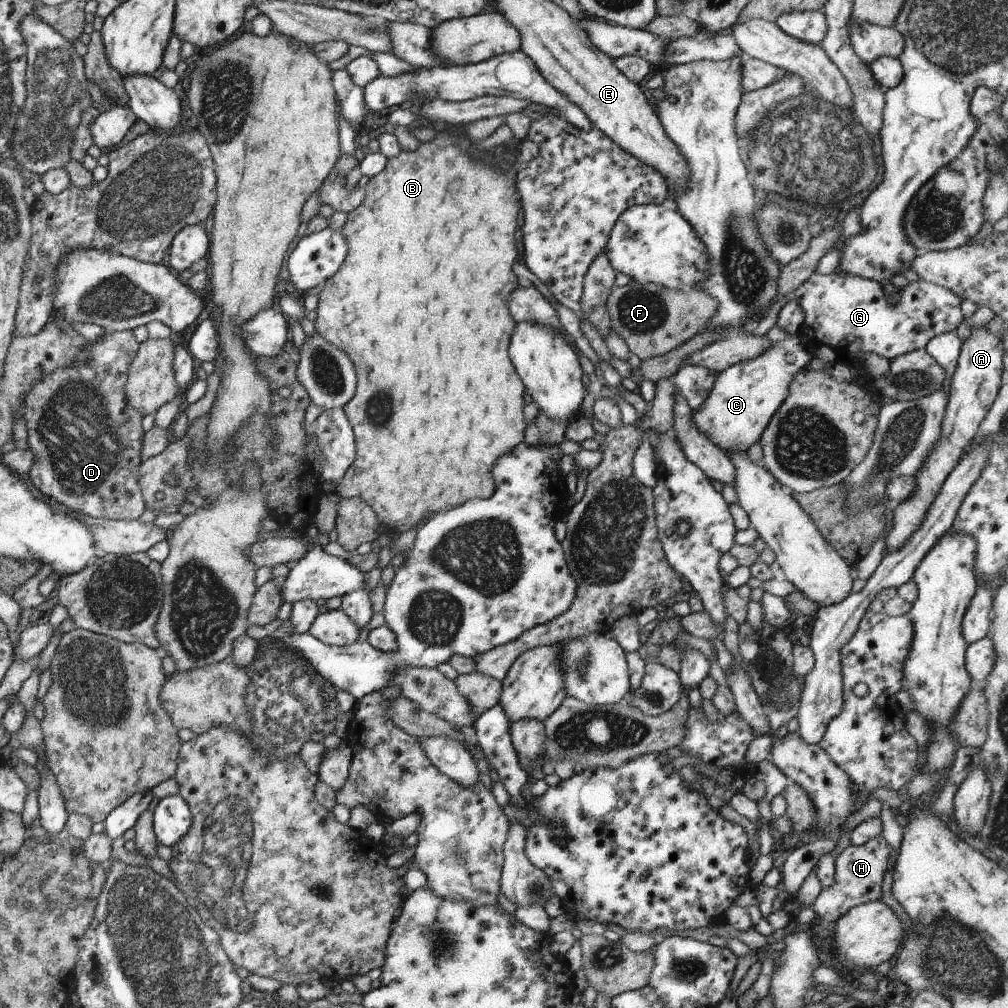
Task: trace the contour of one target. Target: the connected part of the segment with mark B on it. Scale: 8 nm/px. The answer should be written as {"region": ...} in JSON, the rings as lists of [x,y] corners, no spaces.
{"region":[[[438,133],[431,141],[422,142],[415,152],[402,151],[399,156],[388,159],[388,163],[386,164],[384,170],[382,170],[380,174],[372,177],[370,182],[368,182],[368,185],[365,187],[364,190],[366,192],[366,197],[362,202],[362,205],[347,214],[346,223],[341,229],[341,236],[346,240],[348,248],[346,259],[340,266],[340,269],[334,275],[332,275],[331,278],[328,278],[322,285],[323,288],[322,292],[319,294],[318,309],[316,310],[318,318],[316,318],[315,327],[318,334],[322,336],[322,340],[330,342],[332,346],[340,348],[340,352],[348,354],[348,358],[352,360],[352,364],[354,364],[354,368],[356,368],[357,390],[354,397],[343,407],[349,424],[353,429],[356,457],[352,466],[348,468],[348,471],[346,474],[344,474],[344,477],[336,485],[334,492],[338,495],[338,497],[340,497],[341,500],[358,498],[367,506],[370,506],[371,510],[375,513],[375,518],[378,520],[378,523],[382,527],[383,531],[394,532],[396,534],[404,533],[412,529],[416,529],[416,531],[418,531],[421,528],[420,522],[422,522],[424,518],[432,516],[432,514],[438,514],[438,512],[450,510],[450,508],[460,506],[460,504],[464,504],[466,500],[472,500],[472,498],[490,498],[490,496],[494,493],[496,484],[496,478],[494,478],[493,474],[491,473],[494,462],[496,462],[496,460],[501,458],[504,454],[510,452],[514,446],[525,443],[527,422],[526,418],[524,418],[524,395],[526,391],[524,384],[522,384],[522,380],[520,380],[516,370],[514,369],[514,364],[512,364],[510,354],[508,353],[510,338],[512,338],[512,332],[514,332],[514,328],[516,328],[517,323],[516,320],[512,318],[510,310],[508,310],[508,300],[506,300],[506,298],[508,298],[508,296],[519,286],[517,283],[517,276],[515,276],[512,270],[512,266],[515,264],[516,258],[518,257],[518,248],[516,248],[516,230],[520,229],[518,226],[518,215],[521,214],[519,202],[520,198],[517,194],[517,188],[515,186],[515,175],[517,174],[518,170],[527,167],[527,165],[538,156],[539,145],[536,142],[526,139],[524,142],[522,142],[522,150],[520,150],[519,154],[517,153],[516,162],[514,163],[512,170],[506,172],[498,169],[497,167],[491,167],[491,165],[487,165],[486,163],[472,160],[472,158],[459,149],[459,146],[455,144],[449,133]]]}

